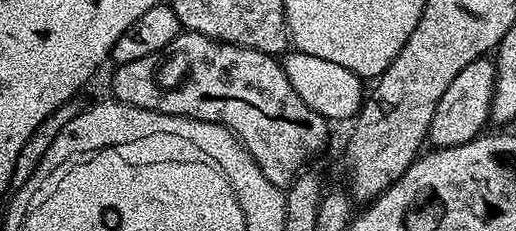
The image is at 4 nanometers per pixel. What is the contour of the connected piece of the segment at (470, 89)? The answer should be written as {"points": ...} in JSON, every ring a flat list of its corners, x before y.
{"points":[[488,56,480,57,475,63,467,63,467,67,463,67,463,71,451,79,447,91,443,91,443,99,439,99,439,104,435,106,435,115,431,115,428,144,435,149,459,147,482,136,491,121,489,112,494,87,495,64]]}

